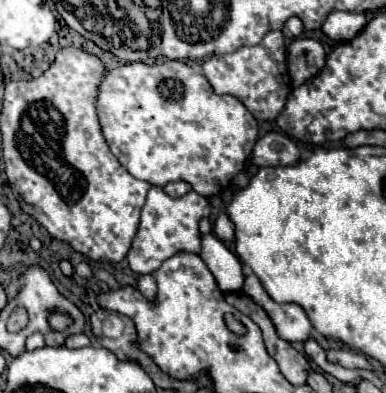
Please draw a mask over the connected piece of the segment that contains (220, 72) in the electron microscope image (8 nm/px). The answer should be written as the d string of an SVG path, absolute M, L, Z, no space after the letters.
M280 30L268 32L256 46L242 46L226 56L212 56L202 68L214 92L236 96L242 104L246 104L256 120L274 120L292 90L286 66L286 44Z

